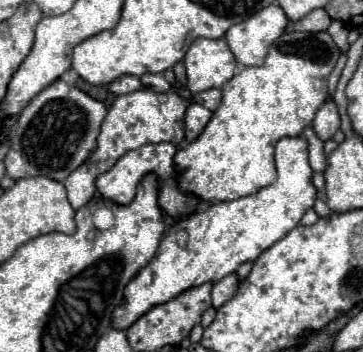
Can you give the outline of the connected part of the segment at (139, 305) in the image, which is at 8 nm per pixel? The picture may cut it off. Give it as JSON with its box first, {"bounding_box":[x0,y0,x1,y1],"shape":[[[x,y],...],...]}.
{"bounding_box":[112,137,316,331],"shape":[[[302,137],[280,139],[276,143],[276,169],[278,179],[258,193],[234,201],[212,203],[172,225],[160,241],[154,259],[126,285],[124,303],[112,313],[112,327],[126,331],[152,307],[172,301],[190,287],[198,287],[206,281],[216,283],[236,273],[242,263],[256,261],[260,253],[290,233],[316,199],[308,163],[308,143]]]}

